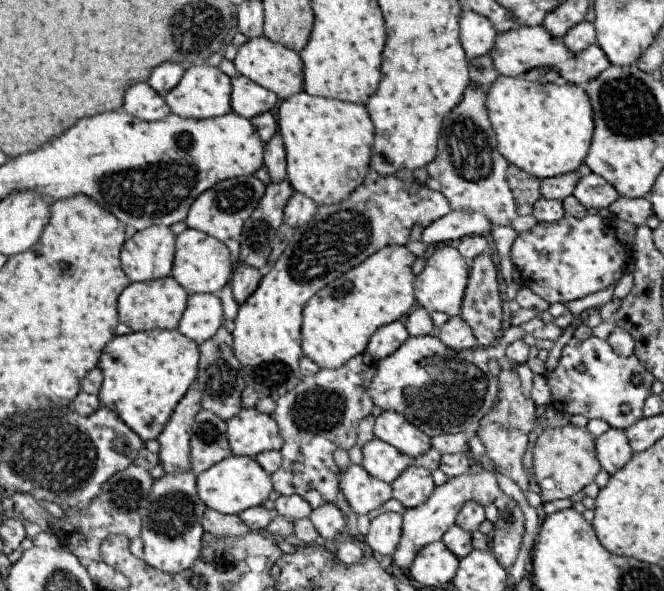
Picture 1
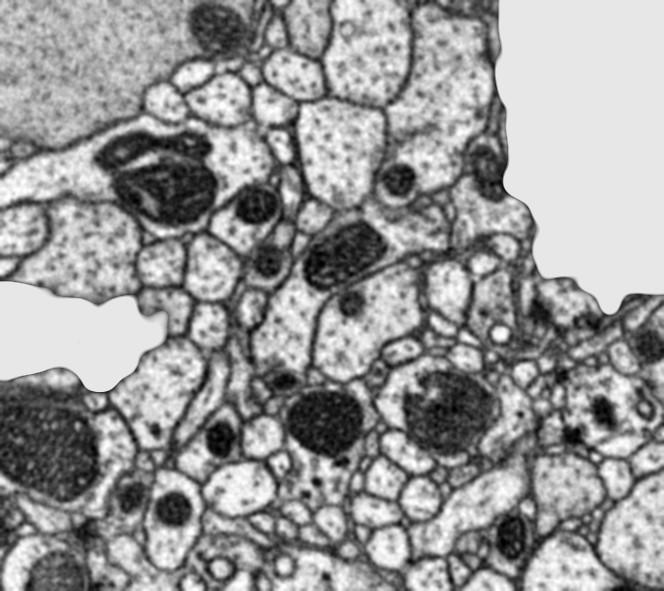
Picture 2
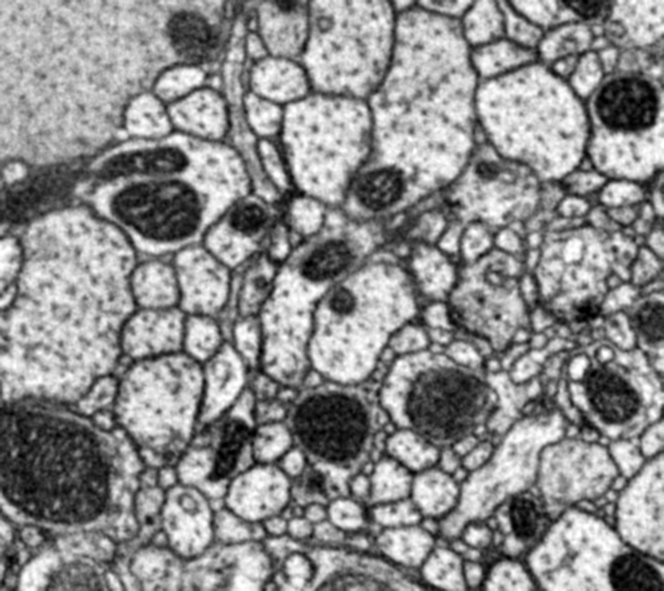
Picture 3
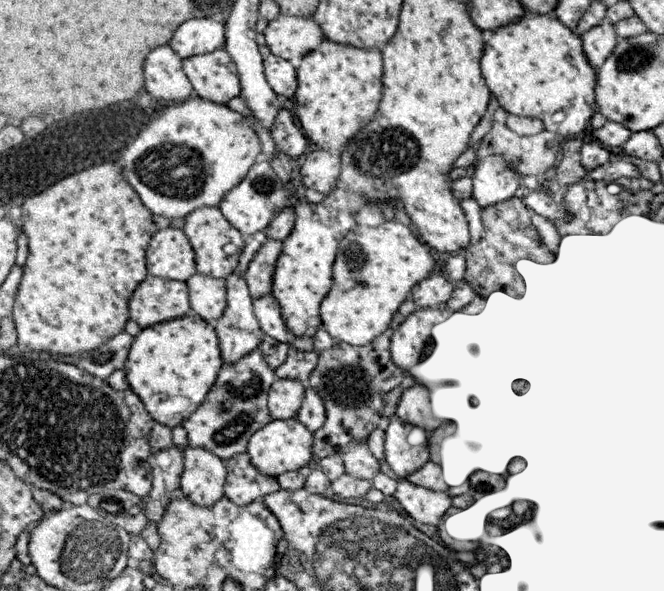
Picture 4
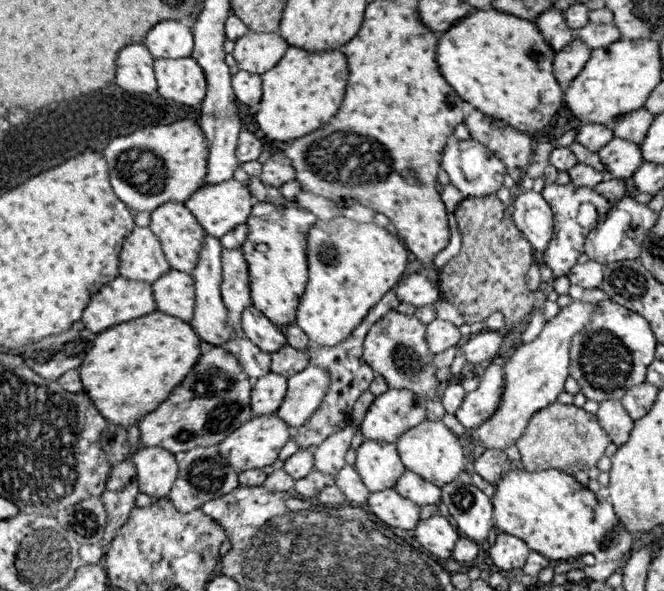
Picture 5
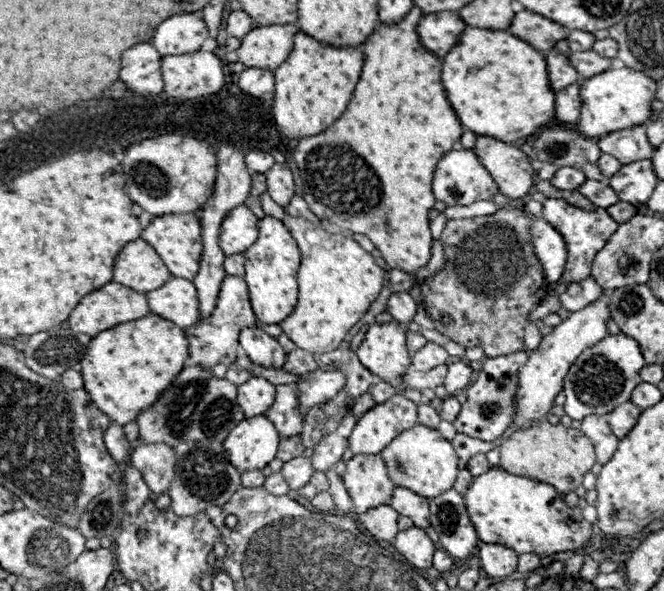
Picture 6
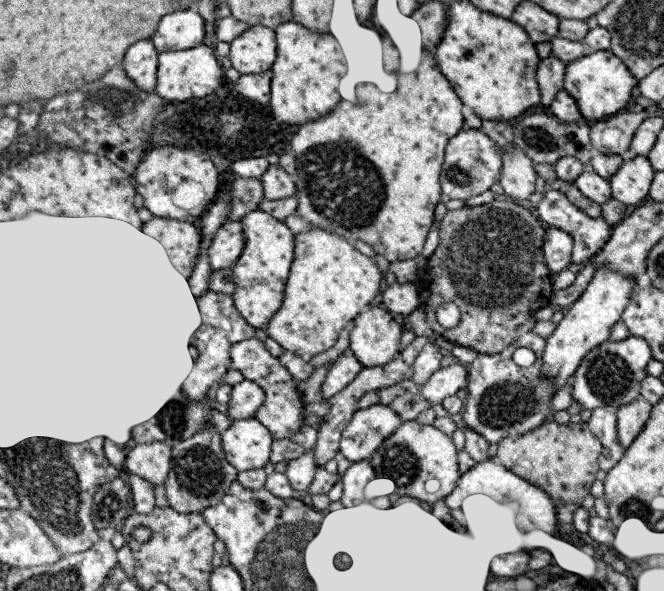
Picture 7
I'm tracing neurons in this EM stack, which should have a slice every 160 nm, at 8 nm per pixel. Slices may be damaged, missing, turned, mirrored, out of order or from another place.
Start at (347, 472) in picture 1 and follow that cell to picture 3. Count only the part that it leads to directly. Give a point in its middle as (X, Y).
(406, 513)

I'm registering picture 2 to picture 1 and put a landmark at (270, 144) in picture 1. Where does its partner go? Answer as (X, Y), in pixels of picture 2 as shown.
(293, 156)

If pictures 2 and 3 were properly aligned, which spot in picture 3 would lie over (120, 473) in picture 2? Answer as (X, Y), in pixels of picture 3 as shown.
(134, 493)

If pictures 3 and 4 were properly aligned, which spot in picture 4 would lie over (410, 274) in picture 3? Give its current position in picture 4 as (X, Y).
(426, 235)

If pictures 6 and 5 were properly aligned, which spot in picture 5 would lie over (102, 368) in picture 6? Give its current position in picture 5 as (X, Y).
(101, 367)

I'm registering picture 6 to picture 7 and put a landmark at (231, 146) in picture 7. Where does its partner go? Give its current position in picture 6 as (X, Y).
(238, 142)

